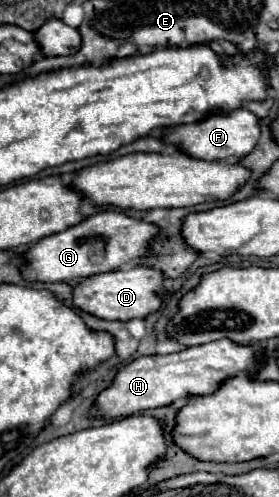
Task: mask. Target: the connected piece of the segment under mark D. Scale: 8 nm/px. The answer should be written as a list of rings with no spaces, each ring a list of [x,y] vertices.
[[[146,266],[120,268],[112,272],[102,272],[94,276],[86,276],[72,288],[72,304],[76,310],[92,314],[102,320],[132,320],[144,318],[150,312],[160,308],[160,284],[164,282],[164,274]]]

